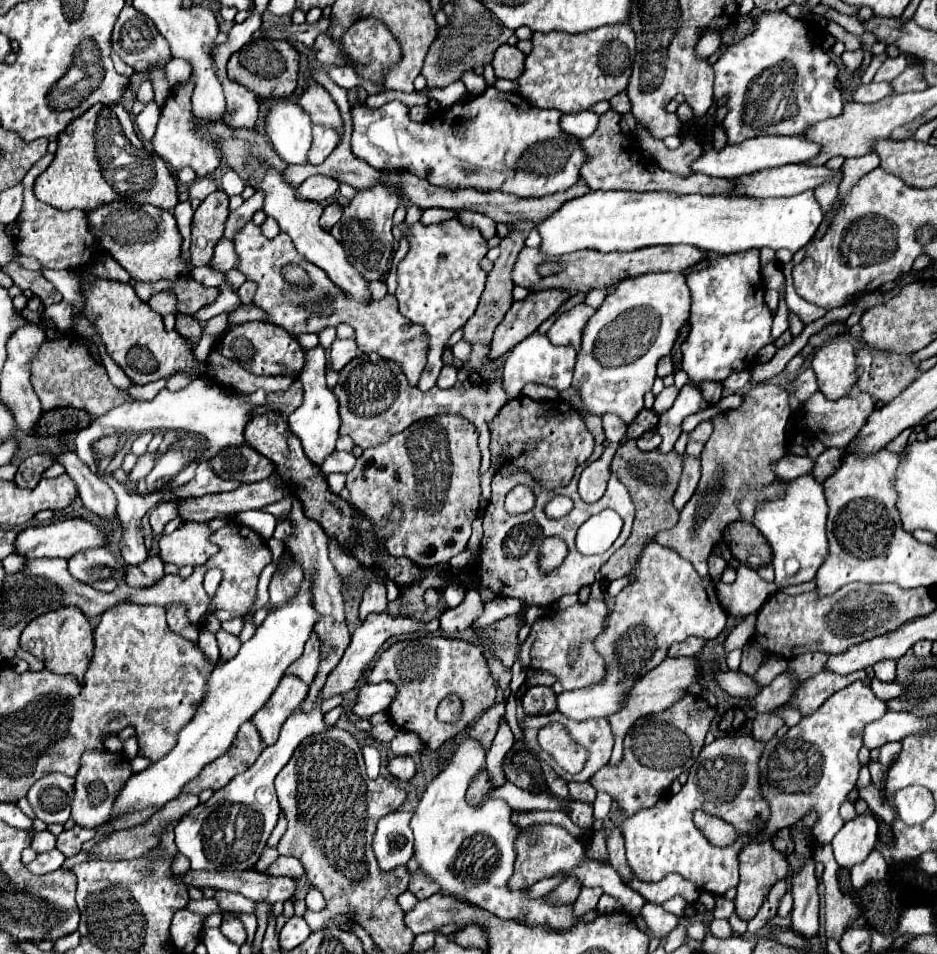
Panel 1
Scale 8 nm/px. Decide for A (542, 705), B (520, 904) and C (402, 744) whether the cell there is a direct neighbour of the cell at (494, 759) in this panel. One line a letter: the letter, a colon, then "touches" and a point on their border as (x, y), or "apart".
A: apart
B: touches (485, 760)
C: apart

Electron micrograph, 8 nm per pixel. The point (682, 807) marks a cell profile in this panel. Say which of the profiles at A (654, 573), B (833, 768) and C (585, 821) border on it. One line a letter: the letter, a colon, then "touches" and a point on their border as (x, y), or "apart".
A: apart
B: touches (759, 781)
C: apart

